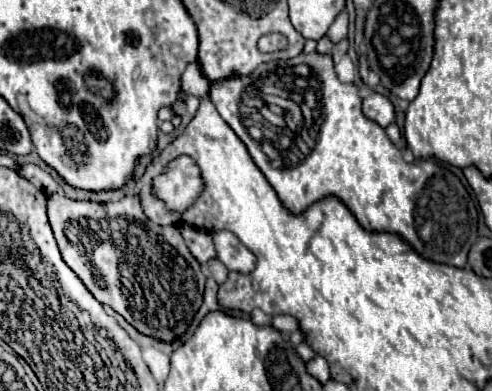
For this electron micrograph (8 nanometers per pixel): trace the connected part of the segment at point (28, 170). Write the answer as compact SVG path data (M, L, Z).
M23 165L21 167L21 175L23 177L27 177L37 189L41 189L41 191L45 191L47 195L49 193L55 193L55 191L59 191L59 183L47 173L47 171L43 171L43 169L39 169L37 165Z

